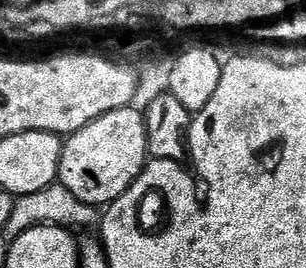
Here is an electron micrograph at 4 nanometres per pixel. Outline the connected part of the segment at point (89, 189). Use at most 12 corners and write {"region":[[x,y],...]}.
{"region":[[135,105],[63,139],[59,185],[107,208],[149,161]]}

